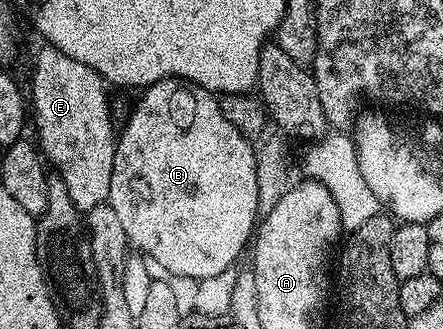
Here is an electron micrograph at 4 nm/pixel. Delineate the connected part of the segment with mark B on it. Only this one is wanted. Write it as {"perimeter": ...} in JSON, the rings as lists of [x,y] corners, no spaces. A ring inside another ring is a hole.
{"perimeter":[[[165,78],[154,82],[141,91],[142,99],[138,107],[130,114],[126,127],[121,127],[116,138],[114,147],[114,163],[112,164],[112,184],[110,185],[110,201],[108,205],[112,212],[120,219],[121,226],[126,233],[126,241],[135,251],[141,252],[155,267],[159,266],[160,271],[174,273],[176,276],[192,277],[196,279],[210,276],[218,276],[225,270],[231,269],[233,263],[242,254],[242,249],[247,249],[252,235],[256,230],[256,223],[260,215],[257,206],[257,153],[255,147],[220,112],[218,98],[195,82],[185,82],[183,78]]]}

